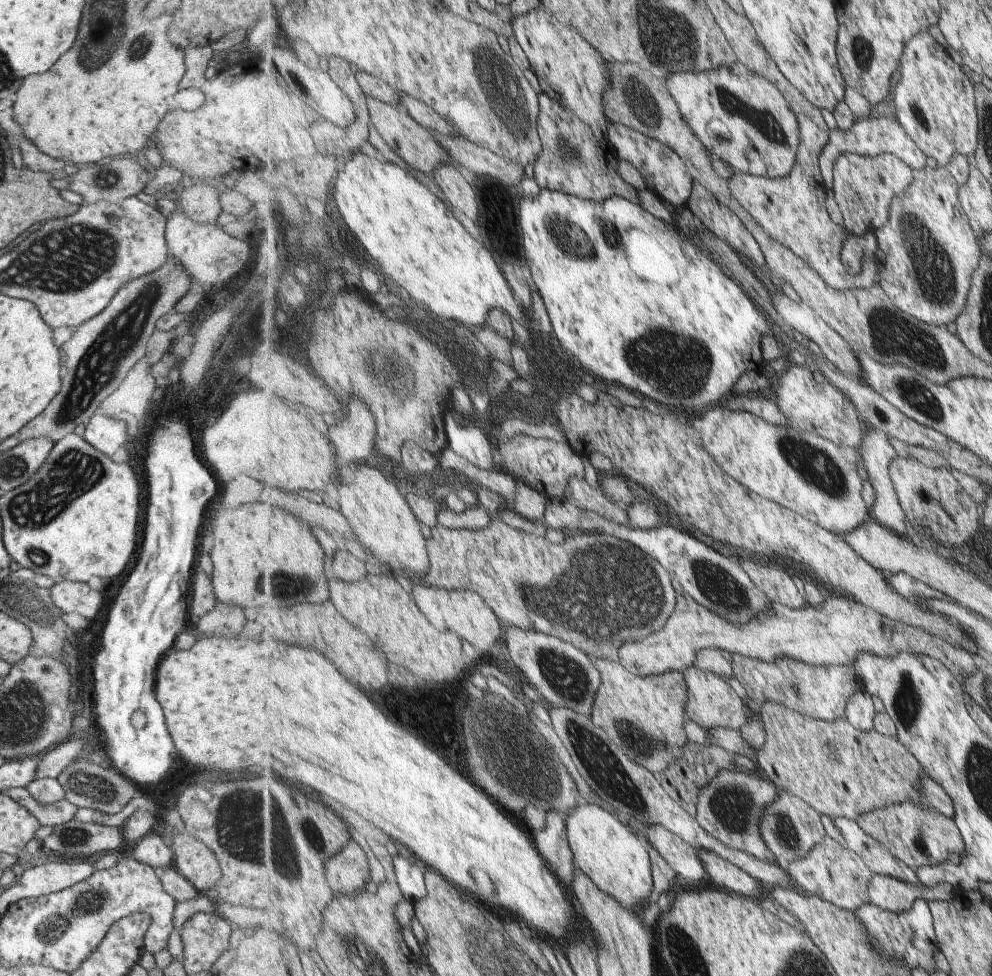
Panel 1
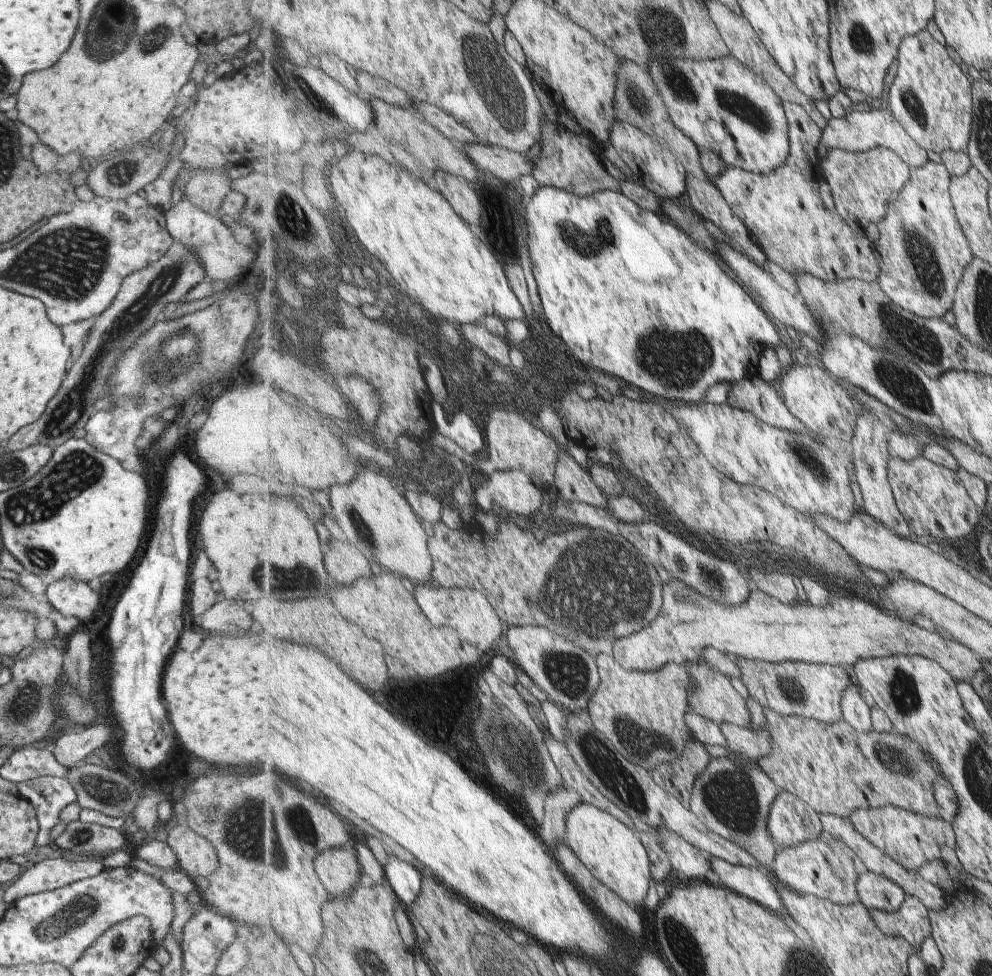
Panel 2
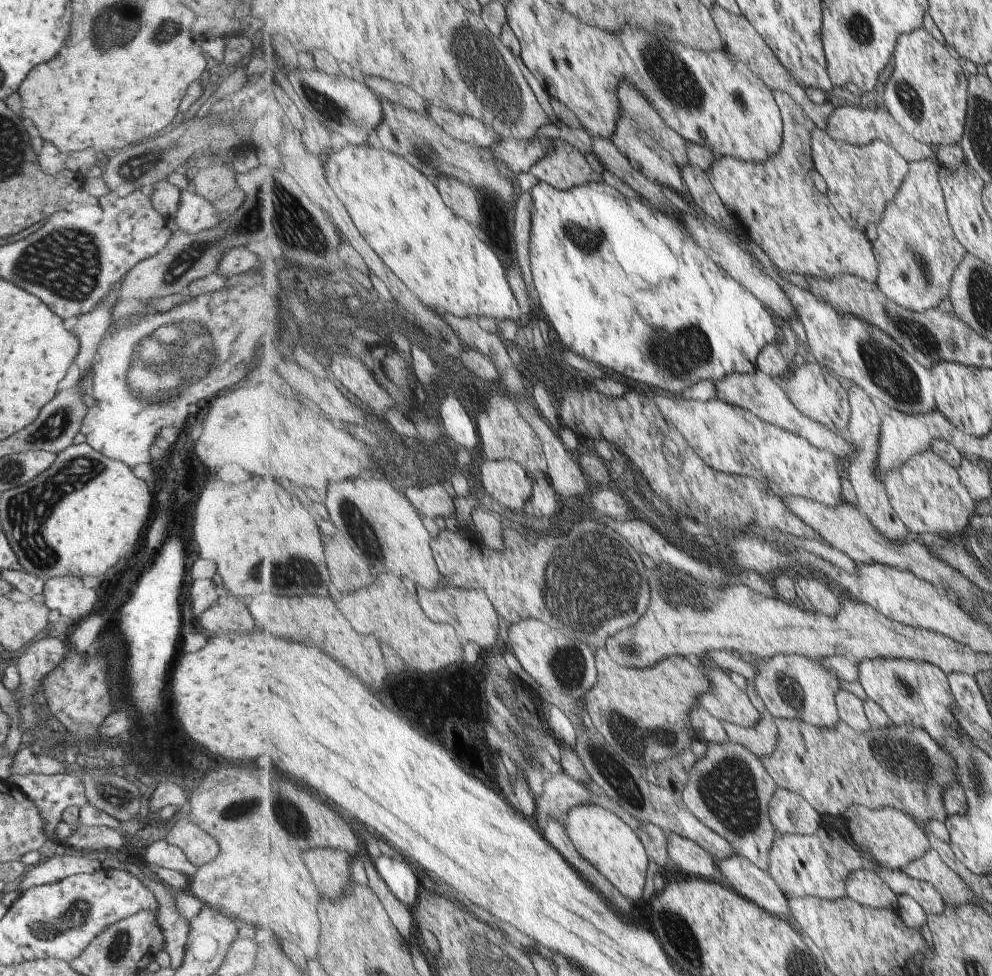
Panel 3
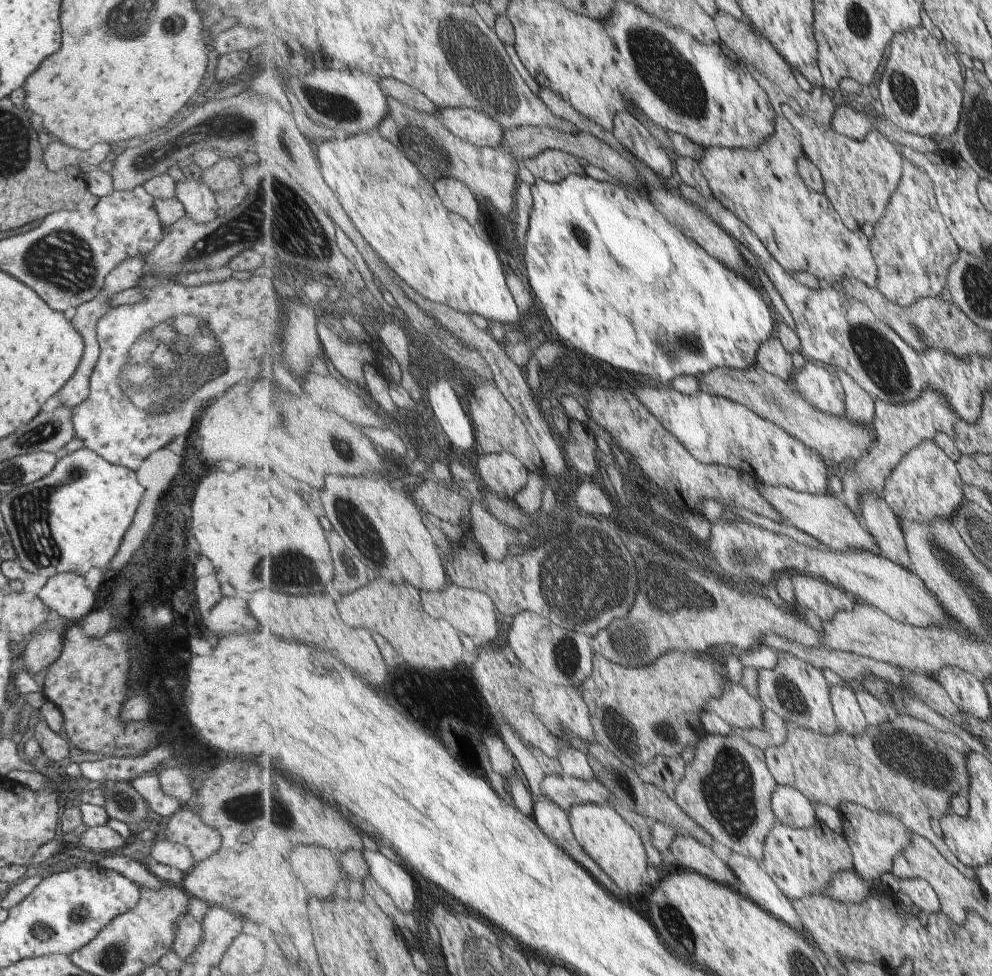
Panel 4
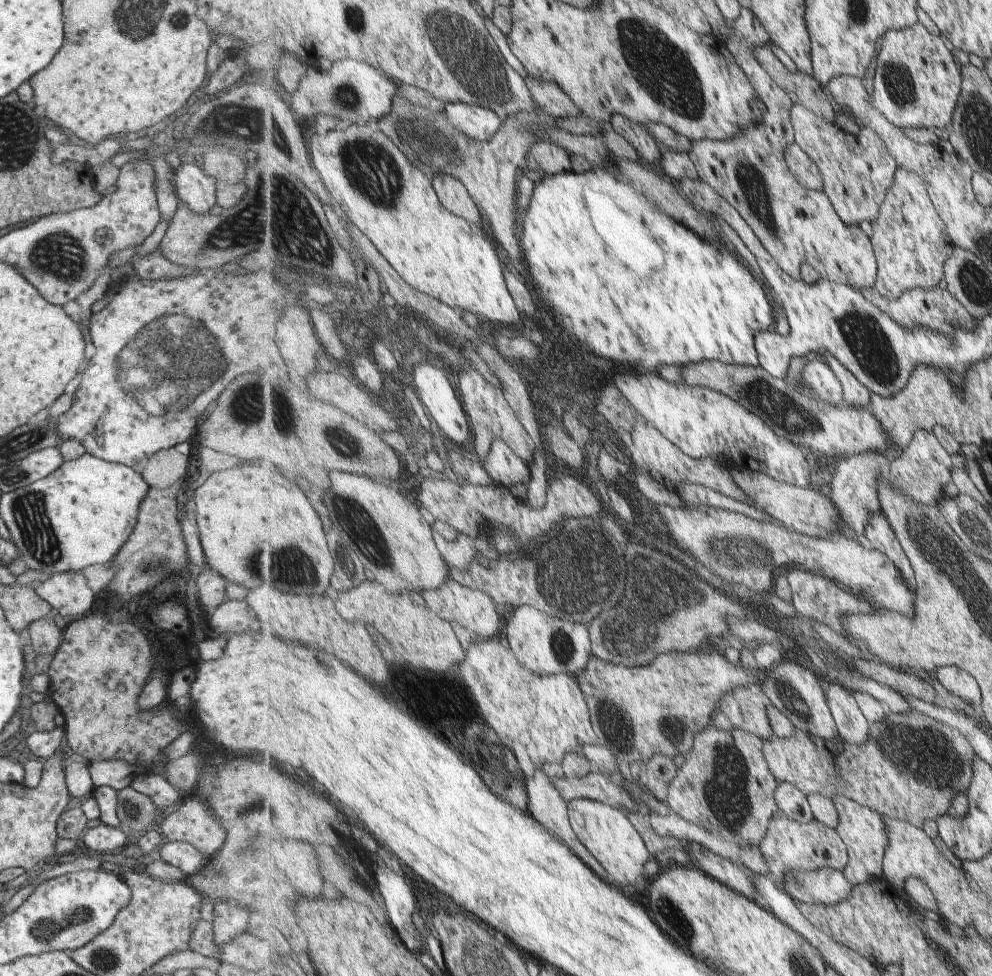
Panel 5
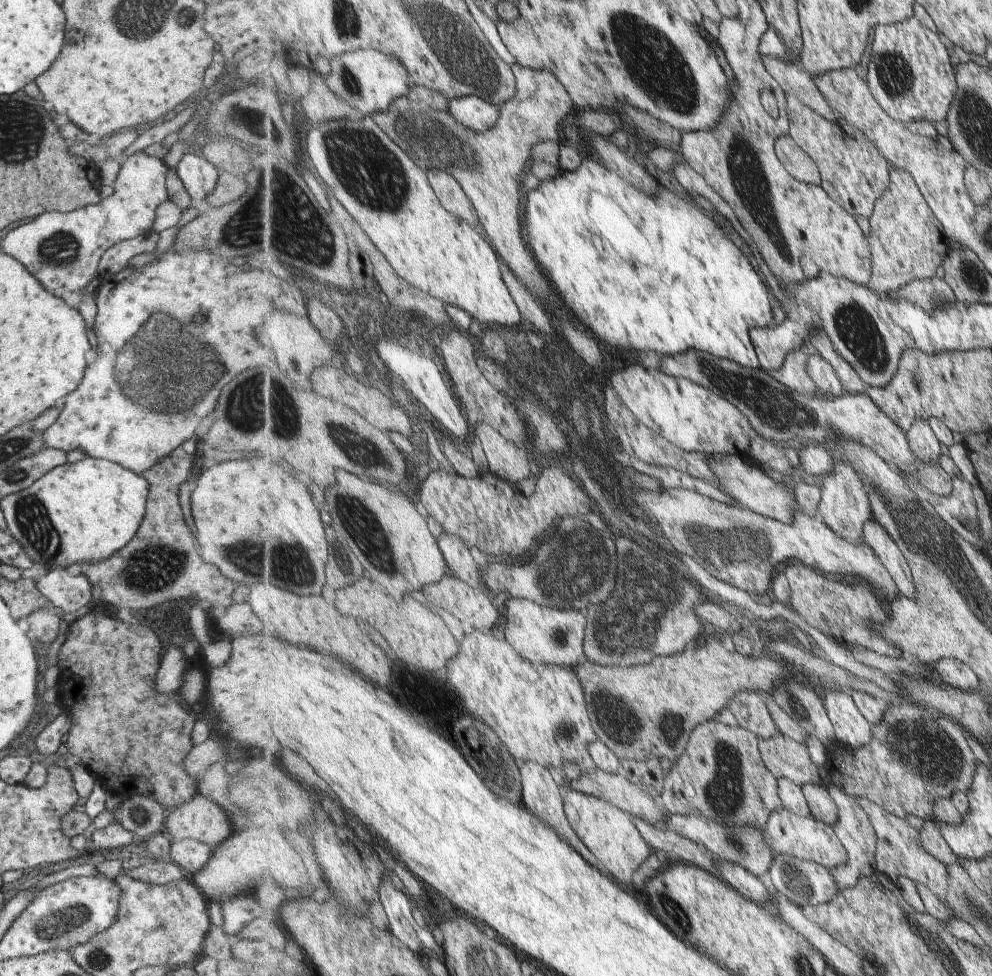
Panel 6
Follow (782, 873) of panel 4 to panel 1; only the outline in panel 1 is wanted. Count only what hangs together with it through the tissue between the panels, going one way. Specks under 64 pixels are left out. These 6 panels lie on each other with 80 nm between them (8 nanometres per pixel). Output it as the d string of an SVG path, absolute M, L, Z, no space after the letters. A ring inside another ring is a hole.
M829 836L821 845L814 847L803 860L791 863L787 871L790 872L798 890L820 896L842 909L856 911L870 902L869 885L874 873L856 852L845 848Z

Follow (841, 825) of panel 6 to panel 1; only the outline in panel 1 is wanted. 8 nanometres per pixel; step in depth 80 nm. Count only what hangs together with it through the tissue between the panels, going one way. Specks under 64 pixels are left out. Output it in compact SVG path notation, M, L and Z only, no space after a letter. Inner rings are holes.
M917 801L895 805L879 806L863 813L857 821L867 834L881 841L893 854L918 871L927 865L947 863L947 855L962 854L965 850L963 839L952 817L947 817L935 808L927 808Z

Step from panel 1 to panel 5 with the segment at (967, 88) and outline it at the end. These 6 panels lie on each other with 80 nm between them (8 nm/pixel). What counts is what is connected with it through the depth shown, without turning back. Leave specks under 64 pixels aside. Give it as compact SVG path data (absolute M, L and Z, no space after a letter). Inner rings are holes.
M924 24L886 34L875 70L873 104L902 129L945 128L959 94L959 70L951 52Z

